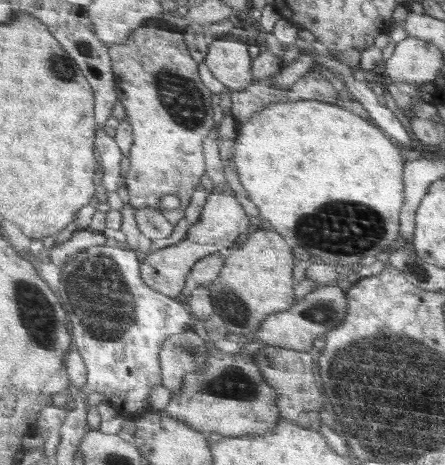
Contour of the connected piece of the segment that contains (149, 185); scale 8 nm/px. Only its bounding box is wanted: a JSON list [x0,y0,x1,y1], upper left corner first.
[109,18,216,225]

